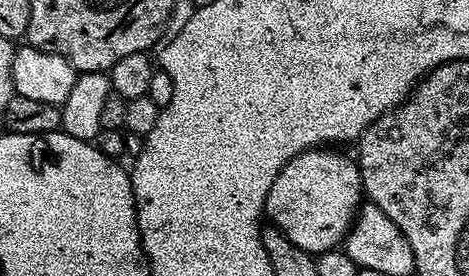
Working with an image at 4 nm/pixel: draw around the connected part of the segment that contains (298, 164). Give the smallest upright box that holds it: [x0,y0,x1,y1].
[265,148,363,256]

